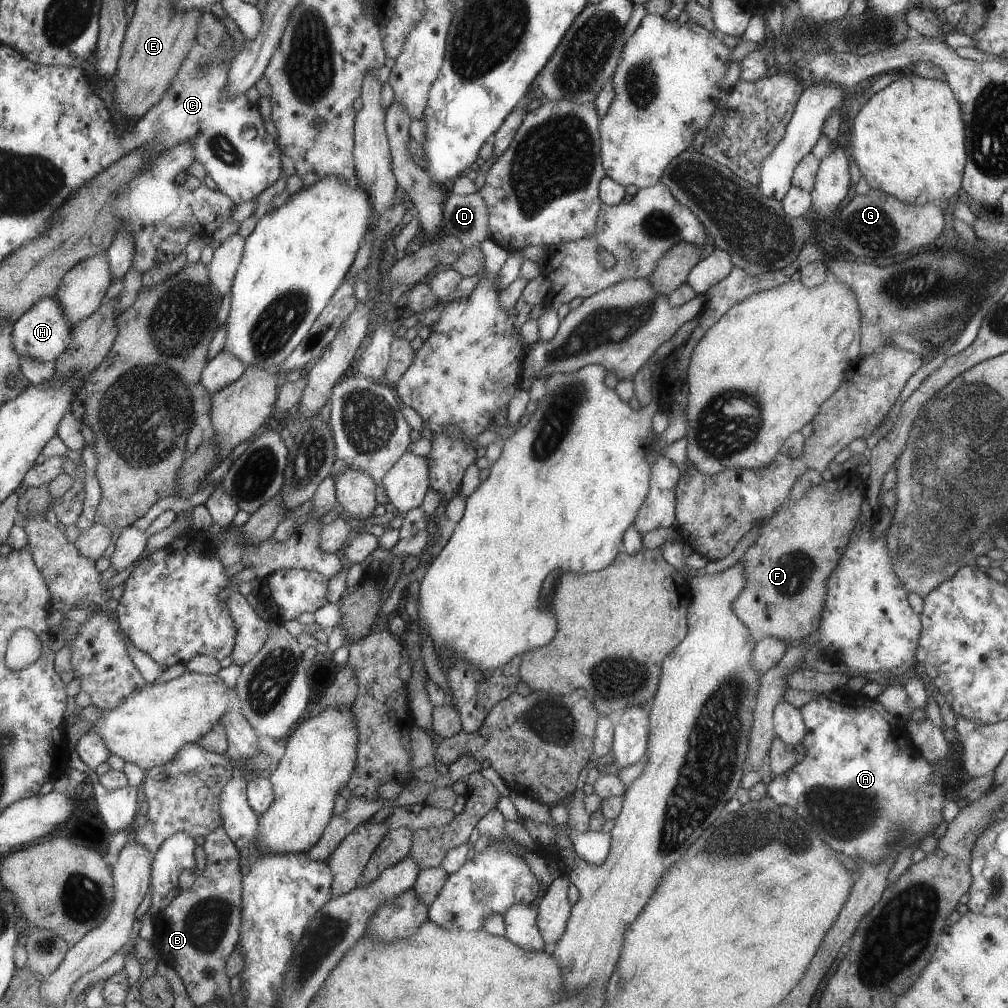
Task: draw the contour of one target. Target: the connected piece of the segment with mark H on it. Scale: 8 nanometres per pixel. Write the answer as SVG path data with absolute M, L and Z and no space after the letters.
M45 298L15 322L12 333L13 343L20 358L28 357L40 362L54 362L67 350L73 328L56 298Z

